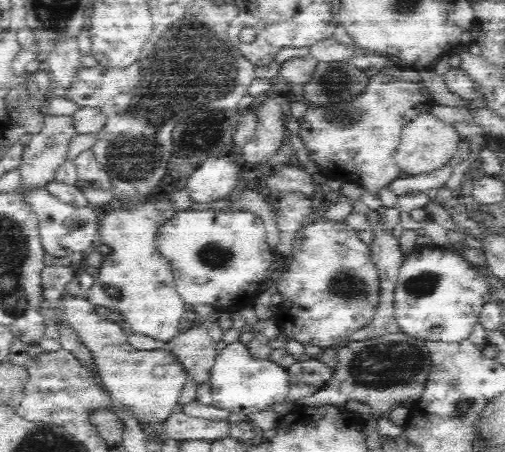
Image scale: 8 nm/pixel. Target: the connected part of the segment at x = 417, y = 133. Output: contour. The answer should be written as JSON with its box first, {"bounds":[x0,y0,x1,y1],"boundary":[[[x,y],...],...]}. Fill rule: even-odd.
{"bounds":[394,111,466,177],"boundary":[[[434,111],[428,113],[418,113],[404,129],[402,129],[402,137],[400,143],[396,147],[394,159],[398,169],[404,173],[404,177],[412,177],[412,175],[424,175],[430,171],[436,171],[440,167],[444,167],[446,163],[452,161],[452,157],[458,153],[460,145],[466,145],[464,139],[460,139],[460,135],[456,133],[456,127],[450,125],[448,121],[440,121],[440,117],[436,117]]]}

